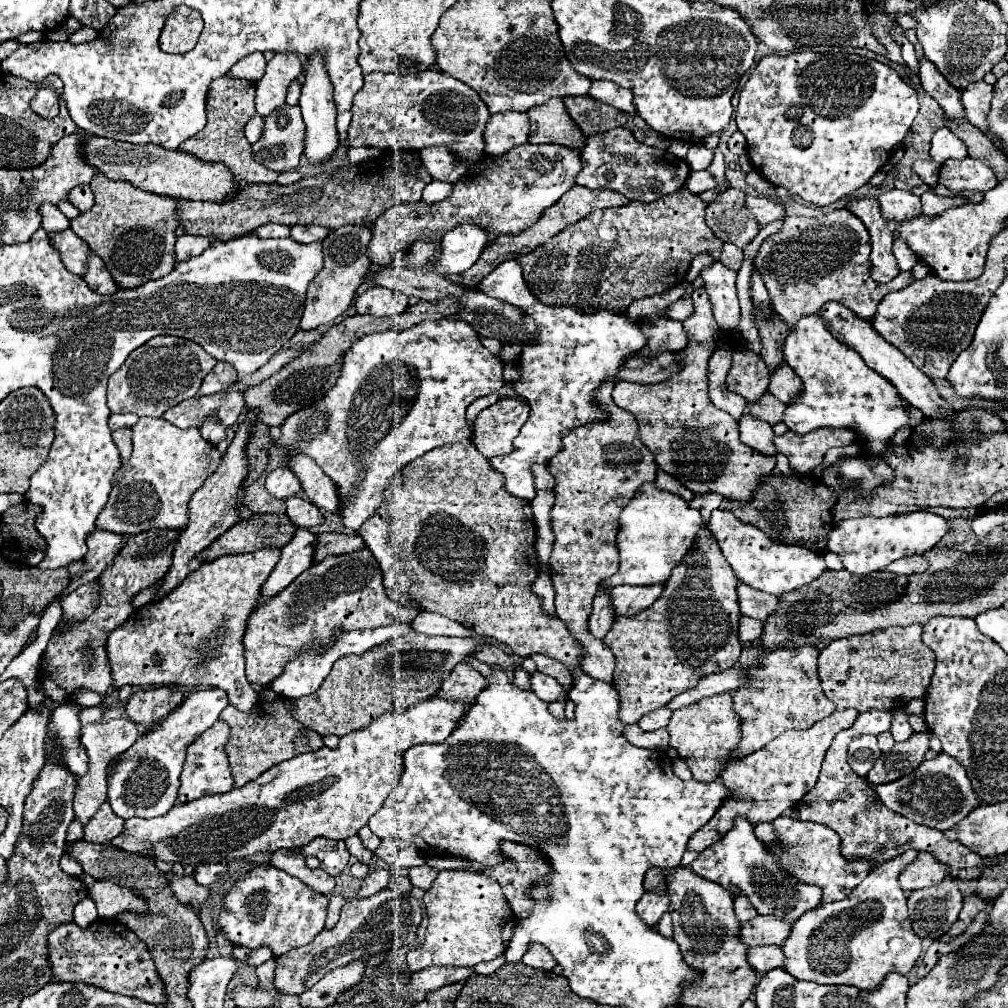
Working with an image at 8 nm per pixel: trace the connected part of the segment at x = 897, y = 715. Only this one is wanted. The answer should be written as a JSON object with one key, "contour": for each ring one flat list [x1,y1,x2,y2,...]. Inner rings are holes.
{"contour":[[905,708,895,710,893,712,893,720,891,720,891,734,895,738,895,742,903,742,913,734,913,728,909,724,909,714]]}

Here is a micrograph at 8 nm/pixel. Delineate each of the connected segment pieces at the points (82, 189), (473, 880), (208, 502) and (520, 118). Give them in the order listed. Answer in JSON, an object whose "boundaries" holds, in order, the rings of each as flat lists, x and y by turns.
{"boundaries":[[[77,186,69,192,69,202,77,206,81,212,89,210,93,206,93,192,89,186]],[[441,870,431,890,423,896,427,908,427,934,419,948,409,950,405,962,409,972,419,972,429,966,447,968,473,968,479,962,491,962,505,952,513,932,517,928,517,918,511,912,505,894,497,880,473,872,449,872]],[[247,412,245,422,239,424,239,430,235,432,235,438,231,442,231,446,225,452,225,458,221,460,221,466,217,468,217,472,213,476,209,476,209,480,205,480,205,484,193,494,191,502,189,502,189,524,187,528,179,534,173,556,171,556,171,566,165,574,165,578,161,580,161,588,163,588,163,596,167,596,169,592,173,592,193,570,197,570,203,560,199,558,199,554,209,548,209,544,213,544,213,540,217,540,217,536,225,534,229,526,239,522,235,504,239,500,239,490,241,490,241,482,247,476,247,462,245,462,245,444,249,438,249,432,253,428,255,422,255,412]],[[523,112,493,114,485,126,485,152,489,156,503,156,515,146,527,142,529,118]]]}

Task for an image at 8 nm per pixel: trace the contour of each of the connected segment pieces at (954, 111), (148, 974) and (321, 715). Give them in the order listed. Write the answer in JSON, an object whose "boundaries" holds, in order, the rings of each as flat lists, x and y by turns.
{"boundaries":[[[925,58,919,60,921,68,919,68,919,78,921,78,921,86,923,90,935,98,939,102,939,106,945,110,945,114,953,120,963,120,965,118,965,108,961,104,961,92,957,88,953,88,939,72,937,68,933,68,933,64]],[[95,920,87,928,81,928,75,922,61,924,61,926,53,928,53,932,49,932,47,948,49,948,47,960,51,964,51,974,53,974,51,980,53,982,85,982,85,984,97,986,107,992,139,998,149,1004,163,1004,165,1002,163,982,161,982,159,974,155,972,155,966,153,966,153,960,151,960,147,946,129,928,125,928,117,920]],[[411,632,359,656,343,656,337,660,333,672,329,672,317,692,295,700,293,716,321,736,345,736,349,732,367,728,373,720,377,720,377,716,383,716,385,712,399,708,405,710,411,704,419,704,431,698,441,688,441,682,453,670,453,666,461,662,461,658,471,656,477,648,491,644,497,646,485,636,451,638]]]}

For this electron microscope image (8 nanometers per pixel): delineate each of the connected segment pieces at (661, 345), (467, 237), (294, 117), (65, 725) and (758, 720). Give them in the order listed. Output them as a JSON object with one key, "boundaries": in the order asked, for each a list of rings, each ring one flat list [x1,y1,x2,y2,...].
{"boundaries":[[[653,318,641,324,641,332,645,332,647,346,635,356,659,356,661,352,679,352,687,346,687,336,683,332,683,324,669,318]],[[457,224,443,236,437,272,461,274,469,270,485,250,487,240,489,232,479,224]],[[285,104,265,118,263,138,253,144,253,158,273,172,289,172,303,154,305,124,297,106]],[[65,702,57,706,47,722,45,754,55,758,61,766,83,776,89,770,89,756,81,744,81,706,77,702]],[[815,646,779,648,759,658,759,664,751,668,753,684,733,692,733,708,743,718,743,736,735,758,761,750,789,728,809,728,835,712,835,706,825,698,821,680,817,678,817,654]]]}

